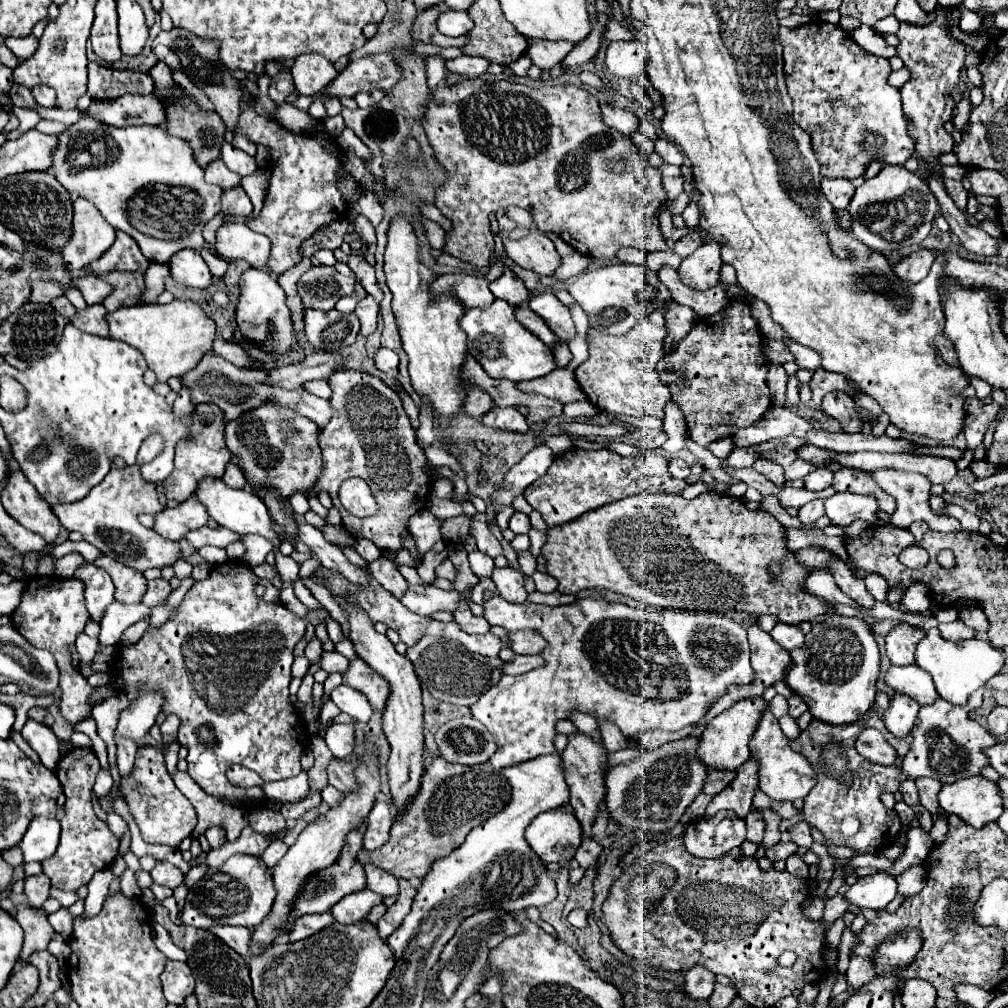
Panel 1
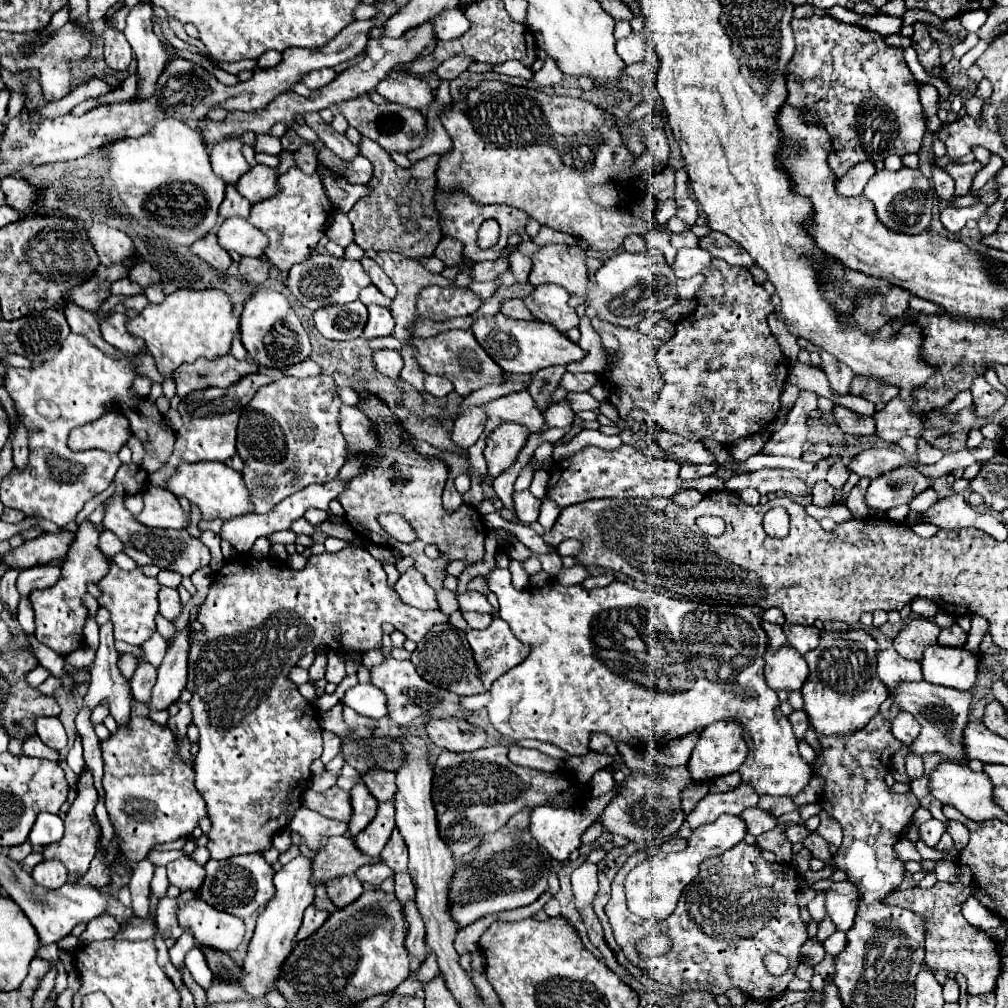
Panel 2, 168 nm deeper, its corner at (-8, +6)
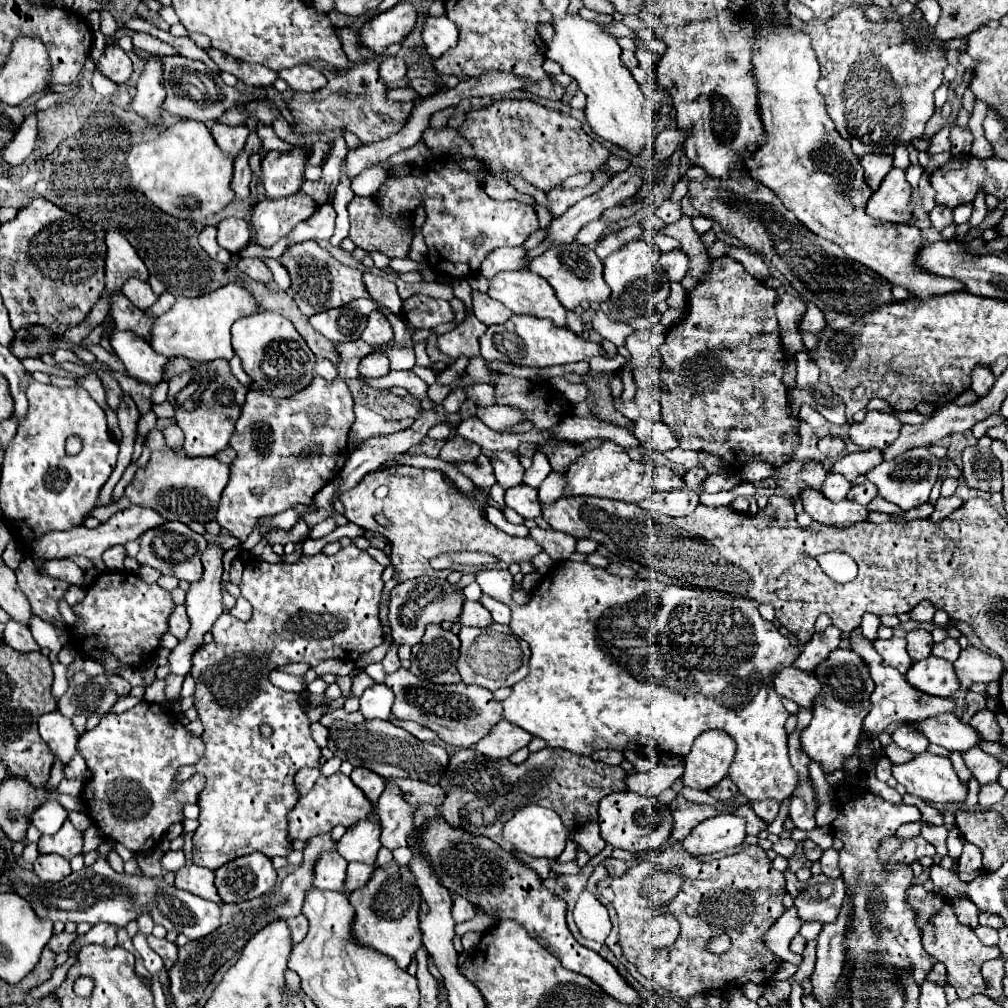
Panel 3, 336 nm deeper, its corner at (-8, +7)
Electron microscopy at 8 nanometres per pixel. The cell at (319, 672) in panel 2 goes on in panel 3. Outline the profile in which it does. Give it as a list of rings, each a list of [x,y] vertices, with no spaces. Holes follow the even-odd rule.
[[[328,659],[324,663],[320,663],[318,667],[314,667],[316,675],[322,676],[326,673],[334,673],[334,675],[350,675],[354,669],[352,661],[336,661],[336,659]]]

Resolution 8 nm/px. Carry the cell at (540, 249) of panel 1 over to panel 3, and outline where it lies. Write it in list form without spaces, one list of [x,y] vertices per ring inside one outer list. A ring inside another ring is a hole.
[[[566,243],[566,245],[556,245],[548,249],[546,253],[534,257],[528,265],[528,269],[540,277],[544,277],[552,289],[556,291],[558,301],[566,309],[576,309],[582,303],[604,303],[610,297],[610,287],[606,285],[602,277],[602,261],[594,253],[594,249],[584,247],[580,243]]]

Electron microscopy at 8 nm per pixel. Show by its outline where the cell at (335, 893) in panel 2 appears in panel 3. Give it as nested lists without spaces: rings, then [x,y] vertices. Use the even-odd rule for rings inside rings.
[[[336,851],[320,853],[314,865],[314,887],[330,889],[330,891],[344,891],[344,877],[346,877],[346,861]]]

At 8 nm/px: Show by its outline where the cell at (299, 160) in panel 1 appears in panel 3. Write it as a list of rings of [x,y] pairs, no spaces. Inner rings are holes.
[[[296,193],[296,195],[290,195],[290,197],[282,197],[282,199],[270,199],[270,201],[260,201],[254,211],[252,211],[252,229],[256,231],[256,237],[254,241],[262,247],[272,247],[280,237],[288,235],[300,221],[308,219],[314,211],[316,211],[316,201],[312,197],[308,197],[306,193]]]

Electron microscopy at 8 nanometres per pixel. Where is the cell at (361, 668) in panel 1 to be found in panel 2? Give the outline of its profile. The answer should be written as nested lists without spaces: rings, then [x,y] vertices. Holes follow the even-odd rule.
[[[386,658],[382,664],[370,668],[370,682],[386,694],[386,698],[388,698],[388,702],[386,702],[388,704],[388,716],[400,726],[412,722],[414,718],[418,718],[422,714],[430,714],[432,718],[450,718],[450,716],[466,718],[468,716],[468,712],[458,706],[460,696],[456,696],[448,690],[442,690],[438,686],[432,686],[430,682],[420,678],[420,674],[416,672],[416,668],[410,660]]]

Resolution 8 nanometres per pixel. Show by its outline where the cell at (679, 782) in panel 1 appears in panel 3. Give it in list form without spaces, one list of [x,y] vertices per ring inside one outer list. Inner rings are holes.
[[[632,791],[624,793],[612,793],[600,801],[598,807],[598,823],[600,823],[600,837],[614,849],[626,849],[626,851],[654,851],[660,845],[666,843],[672,831],[672,815],[668,813],[668,805],[662,805],[654,797],[644,797]]]

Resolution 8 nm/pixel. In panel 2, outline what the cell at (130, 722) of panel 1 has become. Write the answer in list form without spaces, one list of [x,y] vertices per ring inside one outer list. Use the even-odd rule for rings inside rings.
[[[188,630],[178,634],[174,646],[168,648],[158,668],[158,680],[152,688],[152,698],[146,702],[148,710],[168,710],[180,698],[180,692],[186,688],[188,634]]]

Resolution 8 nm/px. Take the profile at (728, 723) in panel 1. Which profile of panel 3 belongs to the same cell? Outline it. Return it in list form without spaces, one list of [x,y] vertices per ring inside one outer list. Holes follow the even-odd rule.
[[[702,733],[692,745],[692,751],[684,757],[684,785],[704,791],[712,789],[716,783],[720,783],[720,779],[726,777],[734,751],[736,743],[726,733]]]

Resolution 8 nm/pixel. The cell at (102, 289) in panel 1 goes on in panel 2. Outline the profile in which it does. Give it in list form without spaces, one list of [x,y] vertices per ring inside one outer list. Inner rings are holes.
[[[128,278],[116,280],[110,284],[110,294],[122,294],[122,296],[134,296],[134,294],[142,294],[142,288],[134,282],[130,282]]]

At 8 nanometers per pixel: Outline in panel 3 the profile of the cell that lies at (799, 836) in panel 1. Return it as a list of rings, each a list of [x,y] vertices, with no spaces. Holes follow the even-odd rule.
[[[828,849],[824,851],[822,859],[820,859],[820,865],[822,865],[822,873],[832,877],[832,879],[840,879],[842,873],[838,869],[838,851],[836,849]]]

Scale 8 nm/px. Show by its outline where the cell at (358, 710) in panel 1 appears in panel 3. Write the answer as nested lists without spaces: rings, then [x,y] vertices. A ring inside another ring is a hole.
[[[372,685],[360,697],[360,713],[364,719],[388,719],[394,693],[386,685]]]

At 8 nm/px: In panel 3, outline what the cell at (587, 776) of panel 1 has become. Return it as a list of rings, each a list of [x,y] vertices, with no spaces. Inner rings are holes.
[[[502,719],[488,737],[484,737],[476,743],[476,751],[486,757],[492,757],[492,759],[506,759],[514,751],[526,747],[528,743],[530,743],[530,735],[526,731],[522,731],[518,725]]]

